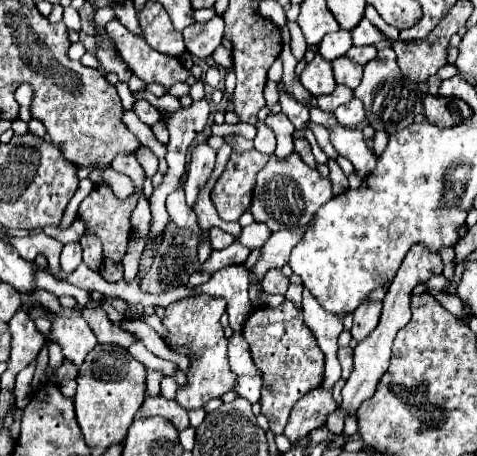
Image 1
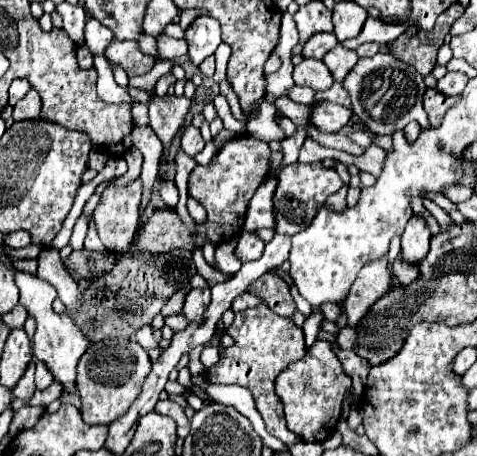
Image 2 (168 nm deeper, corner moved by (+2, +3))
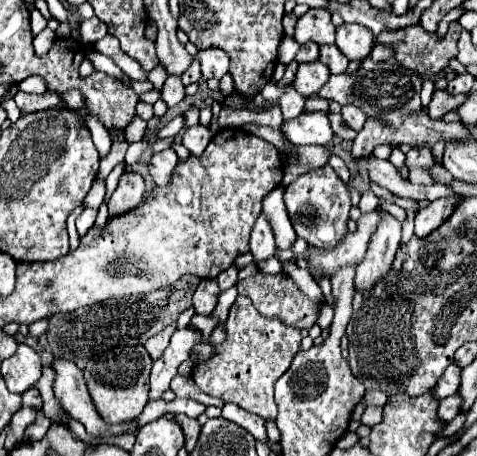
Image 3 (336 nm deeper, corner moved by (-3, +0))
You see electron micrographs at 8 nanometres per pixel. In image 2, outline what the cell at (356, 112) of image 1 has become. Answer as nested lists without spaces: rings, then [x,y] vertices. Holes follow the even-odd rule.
[[[317,101],[311,111],[309,123],[317,127],[321,133],[337,133],[351,121],[351,115],[353,113],[347,107],[341,107],[331,101]]]

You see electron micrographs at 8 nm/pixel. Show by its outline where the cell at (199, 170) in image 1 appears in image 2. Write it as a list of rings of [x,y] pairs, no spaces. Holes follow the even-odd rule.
[[[193,125],[185,127],[185,131],[183,131],[183,135],[181,135],[181,149],[183,149],[187,155],[197,155],[199,151],[203,151],[203,147],[205,147],[205,141],[203,141],[199,129],[193,127]]]

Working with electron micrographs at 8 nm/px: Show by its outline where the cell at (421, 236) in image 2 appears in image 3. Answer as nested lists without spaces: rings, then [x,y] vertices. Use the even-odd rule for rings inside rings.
[[[446,198],[446,200],[434,200],[430,202],[426,208],[418,210],[416,212],[416,218],[414,218],[414,234],[416,238],[426,238],[428,234],[432,234],[438,226],[444,224],[444,220],[452,214],[454,210],[454,200],[452,198]]]

